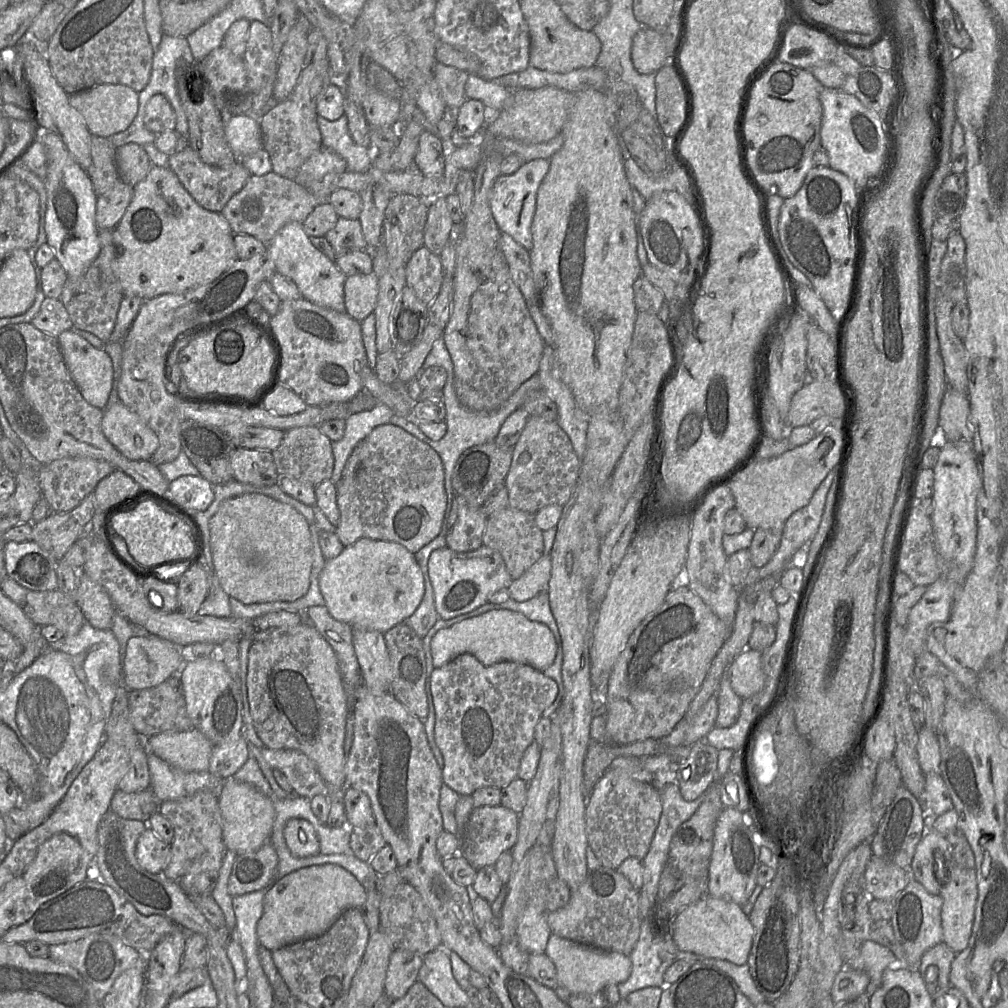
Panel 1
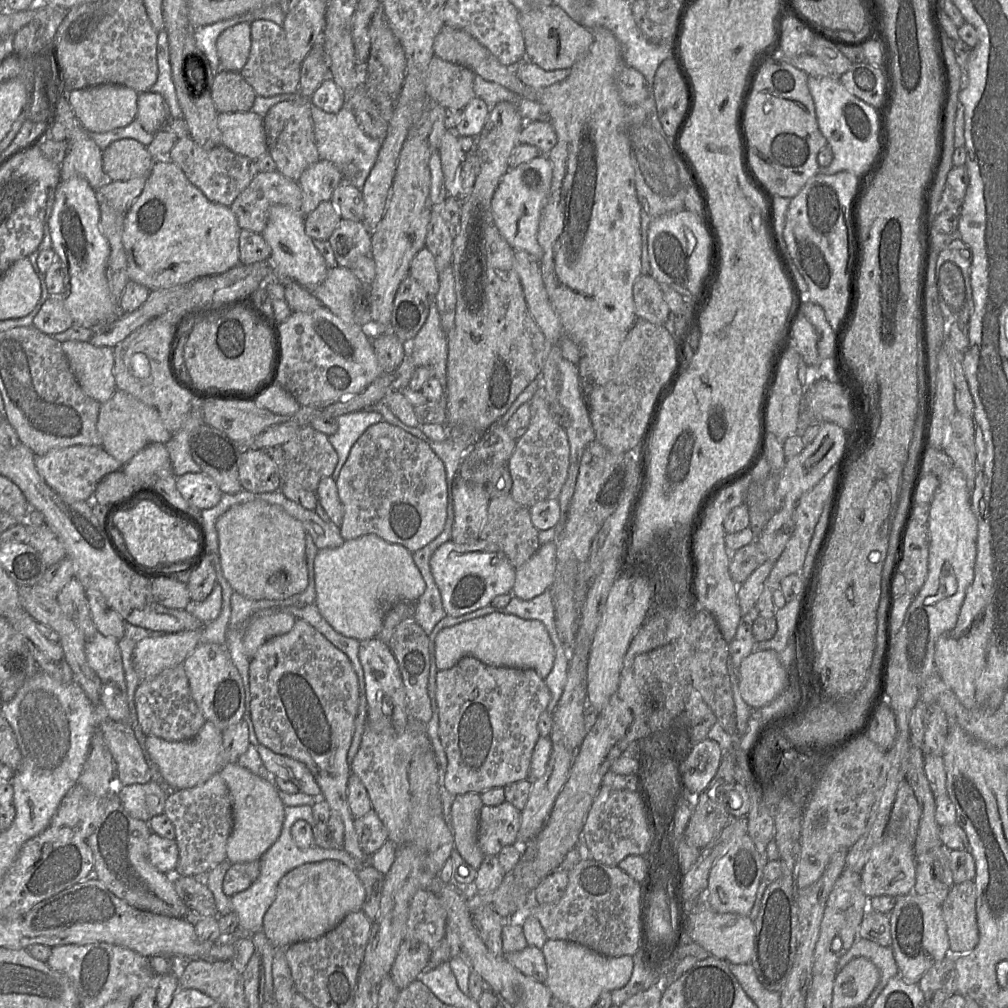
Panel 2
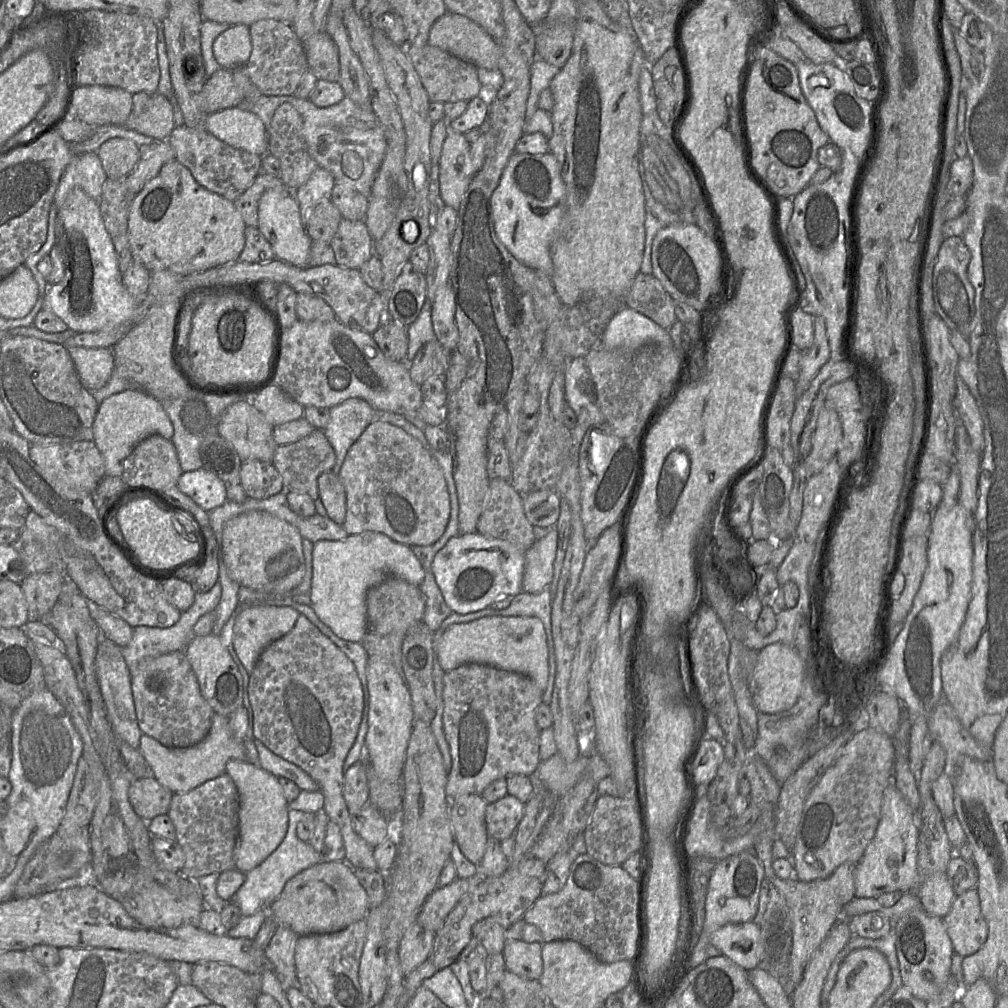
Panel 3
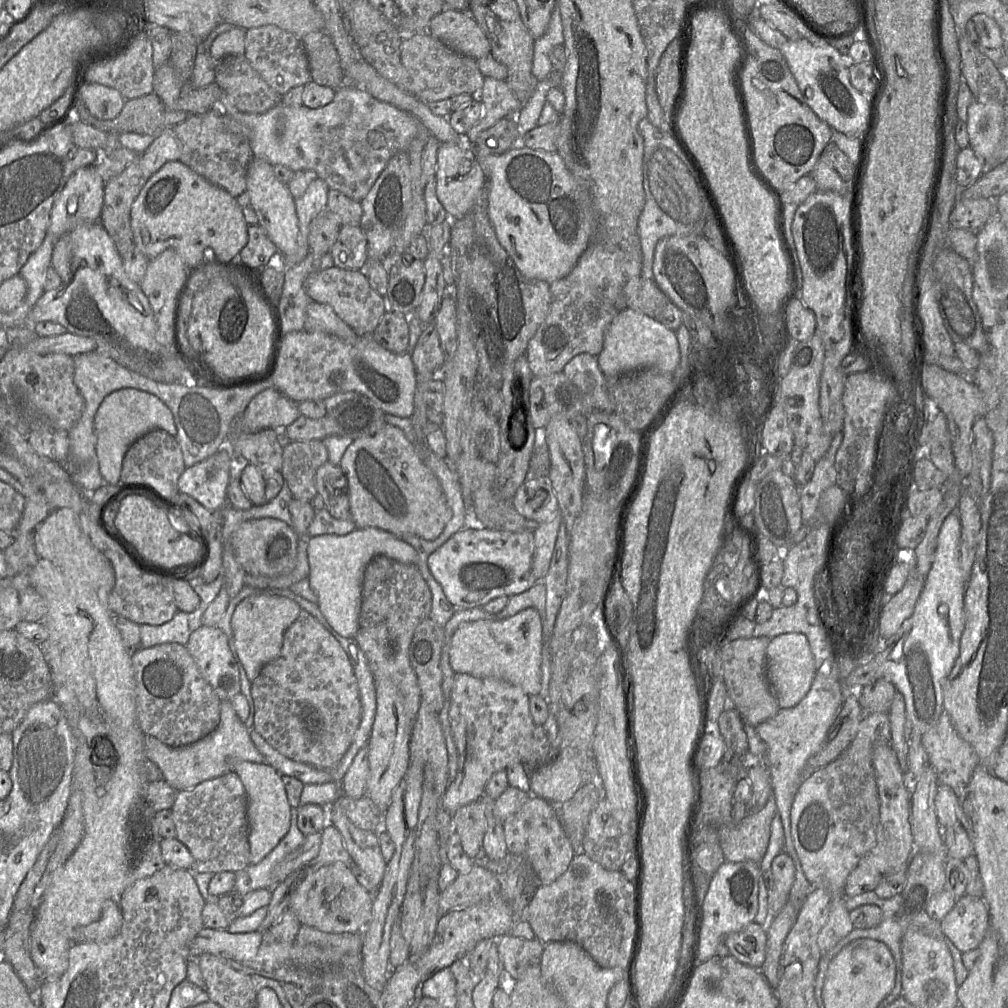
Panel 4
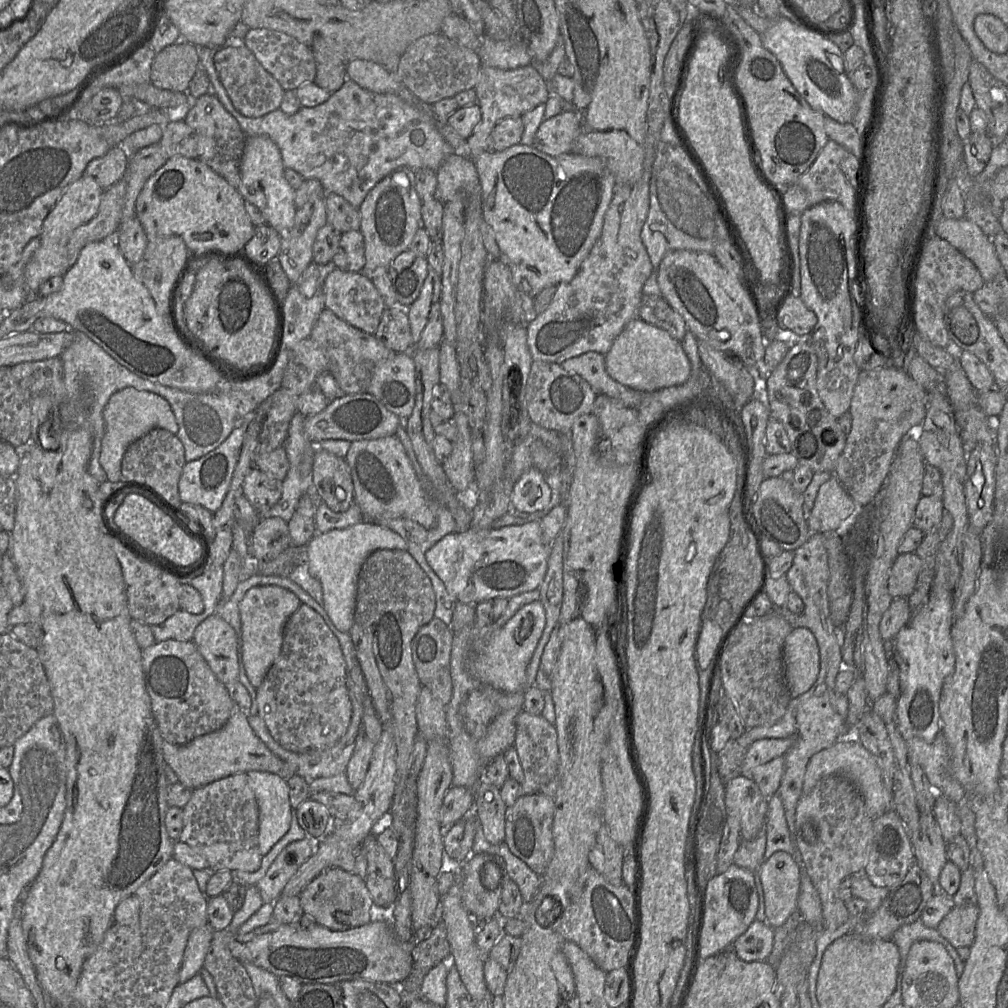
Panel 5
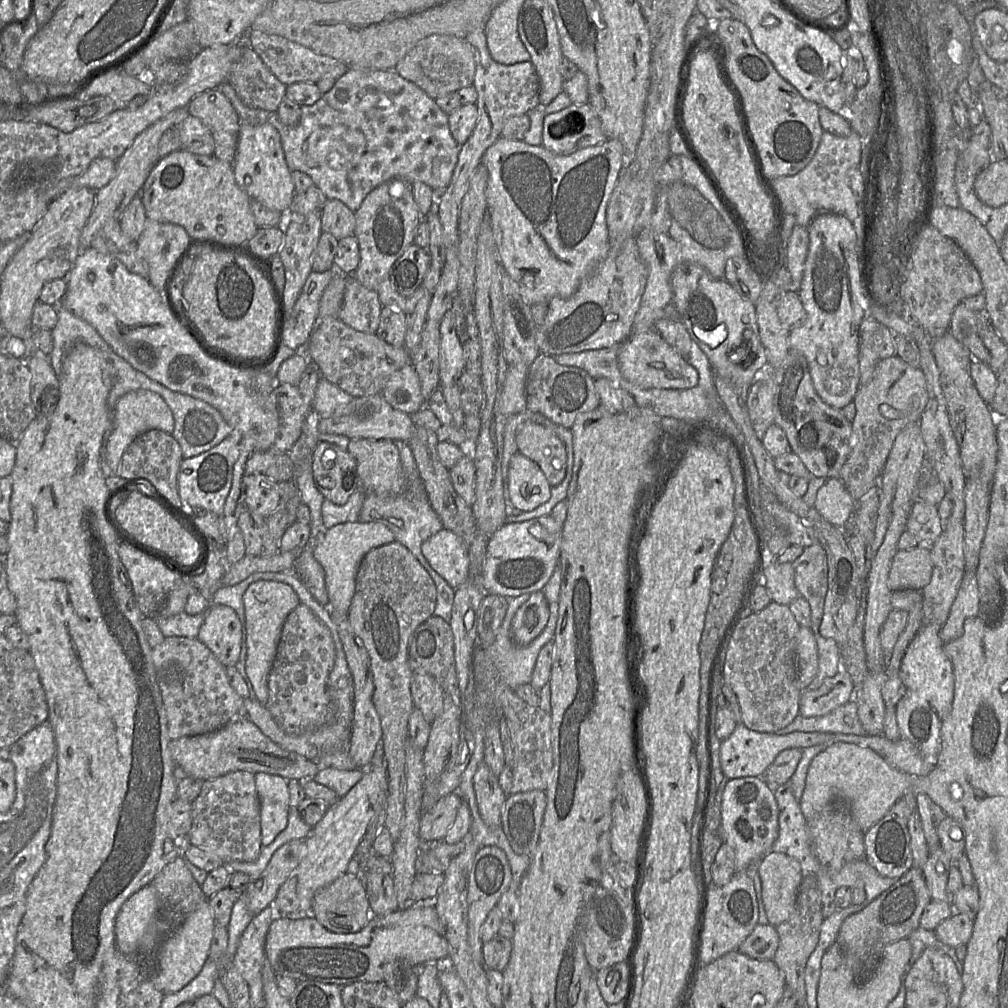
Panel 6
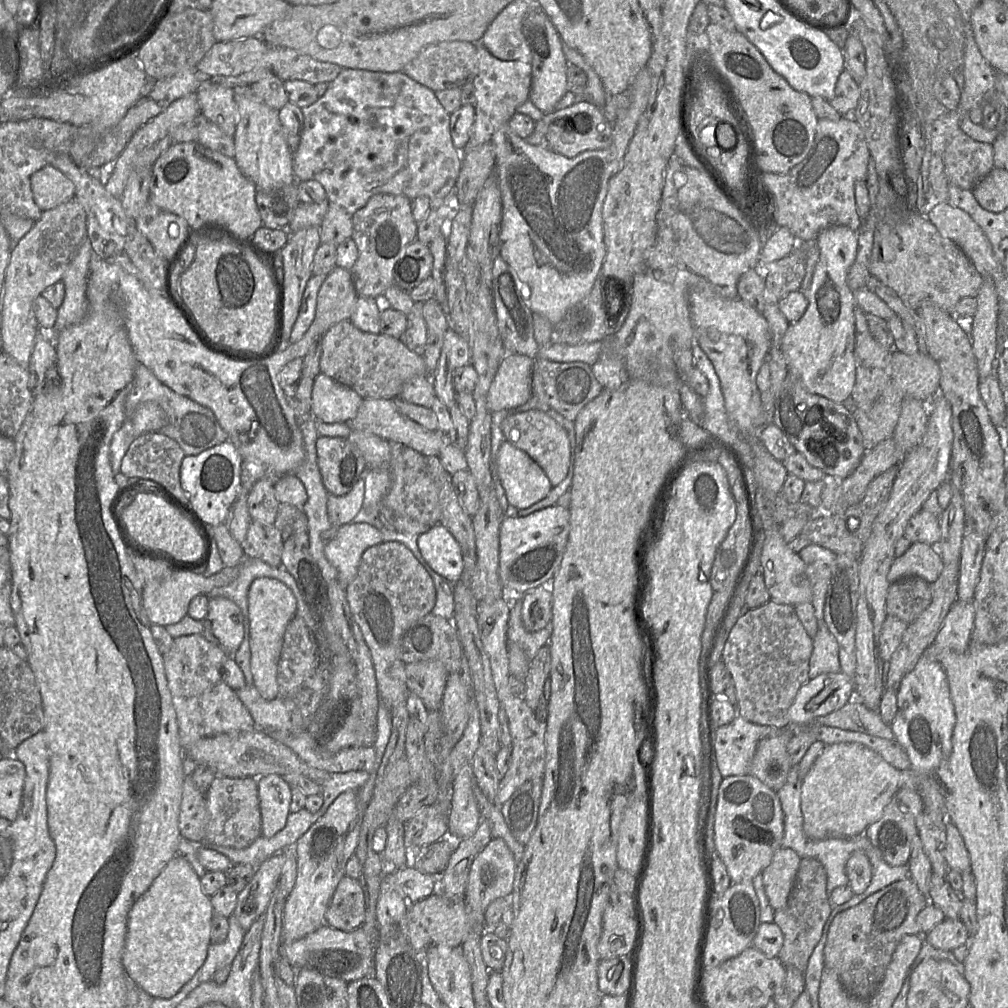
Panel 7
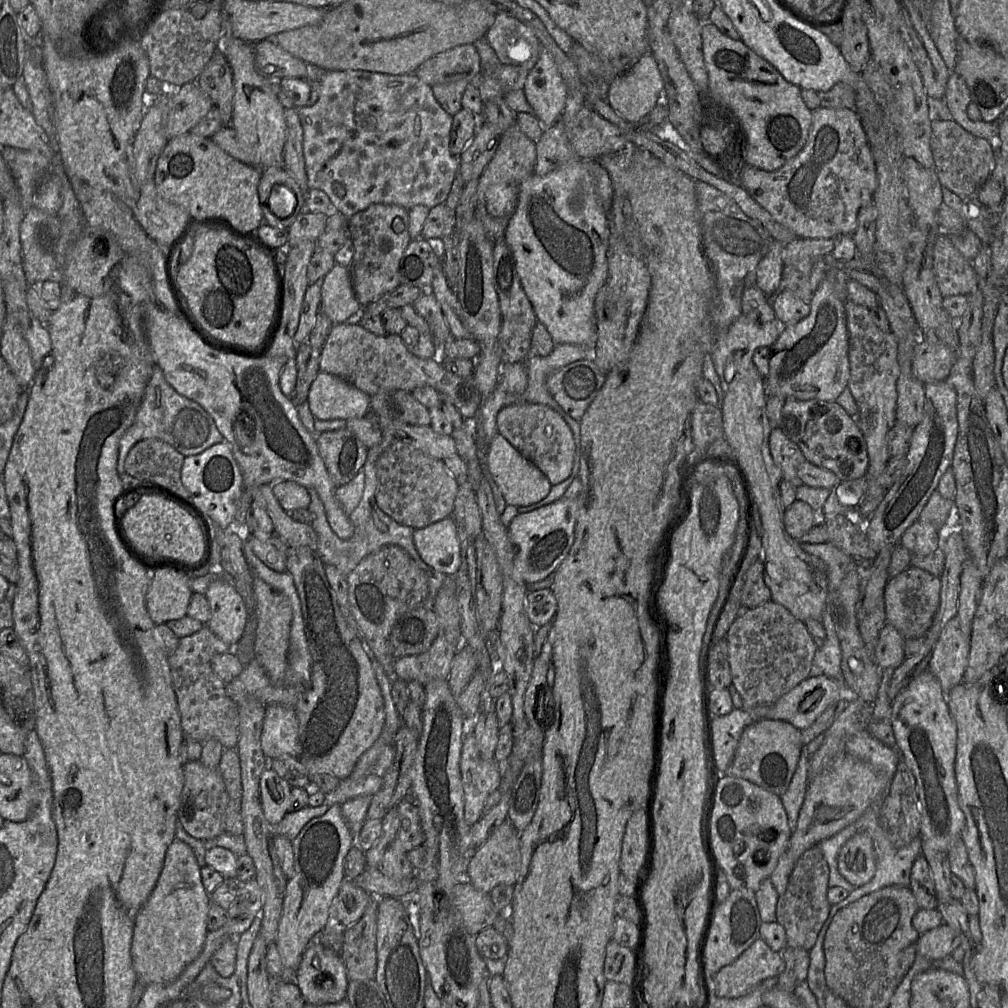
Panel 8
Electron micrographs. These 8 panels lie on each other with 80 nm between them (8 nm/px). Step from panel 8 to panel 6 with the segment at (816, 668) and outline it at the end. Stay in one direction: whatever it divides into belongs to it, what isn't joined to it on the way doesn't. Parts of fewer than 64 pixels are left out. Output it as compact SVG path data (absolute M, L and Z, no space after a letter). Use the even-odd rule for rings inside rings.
M820 633L814 634L818 646L818 673L807 687L815 690L822 686L826 678L834 677L842 669L841 650L838 643L831 638L824 638Z

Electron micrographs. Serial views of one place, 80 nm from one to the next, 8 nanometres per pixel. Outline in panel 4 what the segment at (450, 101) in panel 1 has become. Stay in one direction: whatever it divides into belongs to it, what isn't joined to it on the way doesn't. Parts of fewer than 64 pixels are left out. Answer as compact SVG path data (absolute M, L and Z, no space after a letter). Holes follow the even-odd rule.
M428 32L404 37L401 45L401 62L411 79L411 94L425 103L451 99L456 95L468 93L477 97L484 84L477 61L457 53Z

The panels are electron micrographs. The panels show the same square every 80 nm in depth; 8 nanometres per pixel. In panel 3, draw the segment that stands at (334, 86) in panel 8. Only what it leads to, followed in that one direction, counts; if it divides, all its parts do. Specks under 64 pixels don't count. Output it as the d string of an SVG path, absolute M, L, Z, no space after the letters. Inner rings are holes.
M293 94L289 96L261 95L255 101L242 102L237 108L247 110L259 116L268 131L275 110L284 103L291 104L302 116L303 138L306 142L310 156L318 163L319 167L329 171L333 175L336 184L348 185L361 194L369 196L373 182L387 150L386 136L377 115L372 109L372 101L371 108L362 108L345 96L337 104L328 107L317 107L309 100L309 98L301 99Z

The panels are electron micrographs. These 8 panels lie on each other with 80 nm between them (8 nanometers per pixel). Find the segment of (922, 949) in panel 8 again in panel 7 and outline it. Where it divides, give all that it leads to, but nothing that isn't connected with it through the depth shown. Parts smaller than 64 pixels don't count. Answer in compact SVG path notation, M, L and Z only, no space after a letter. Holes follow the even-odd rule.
M945 918L924 936L924 941L938 950L953 951L968 945L970 935L961 919Z

